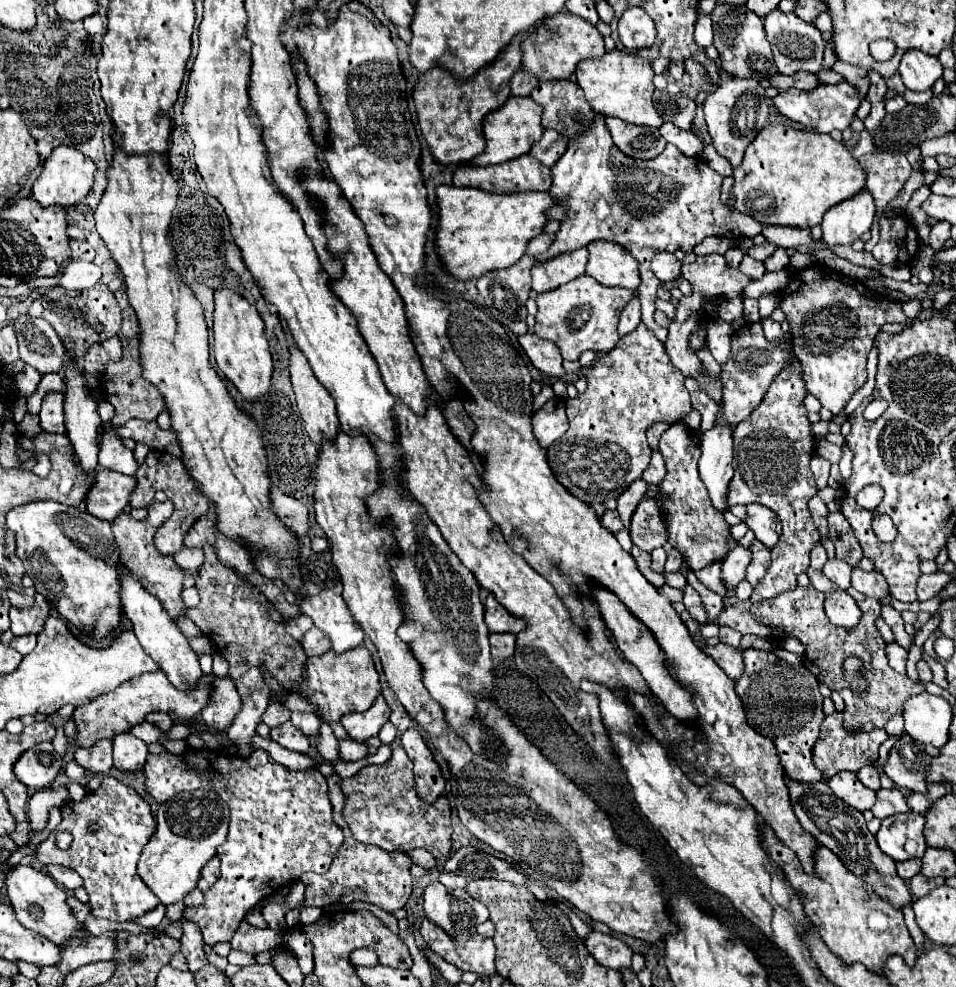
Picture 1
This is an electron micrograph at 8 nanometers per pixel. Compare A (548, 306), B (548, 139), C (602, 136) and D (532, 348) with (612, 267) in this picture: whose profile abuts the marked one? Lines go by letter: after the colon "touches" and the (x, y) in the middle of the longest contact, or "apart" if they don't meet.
A: touches (608, 285)
B: apart
C: touches (627, 251)
D: apart

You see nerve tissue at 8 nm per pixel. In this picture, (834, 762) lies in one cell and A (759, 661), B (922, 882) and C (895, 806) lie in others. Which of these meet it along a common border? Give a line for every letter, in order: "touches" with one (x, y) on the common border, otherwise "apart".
A: touches (811, 750)
B: apart
C: apart

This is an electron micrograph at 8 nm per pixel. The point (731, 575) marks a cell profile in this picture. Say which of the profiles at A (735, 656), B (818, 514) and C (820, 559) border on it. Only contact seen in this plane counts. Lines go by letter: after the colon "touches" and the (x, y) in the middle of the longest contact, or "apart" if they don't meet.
A: apart
B: apart
C: apart

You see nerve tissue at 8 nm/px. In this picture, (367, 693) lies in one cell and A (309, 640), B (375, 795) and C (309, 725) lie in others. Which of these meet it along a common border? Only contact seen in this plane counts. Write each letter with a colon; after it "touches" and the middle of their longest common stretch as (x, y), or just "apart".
A: touches (319, 654)
B: apart
C: touches (318, 716)

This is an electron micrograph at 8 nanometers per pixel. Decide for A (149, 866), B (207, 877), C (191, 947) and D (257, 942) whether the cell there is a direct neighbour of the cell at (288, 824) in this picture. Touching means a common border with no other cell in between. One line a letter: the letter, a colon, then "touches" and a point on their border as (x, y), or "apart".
A: touches (219, 797)
B: touches (219, 872)
C: touches (197, 925)
D: touches (236, 929)

